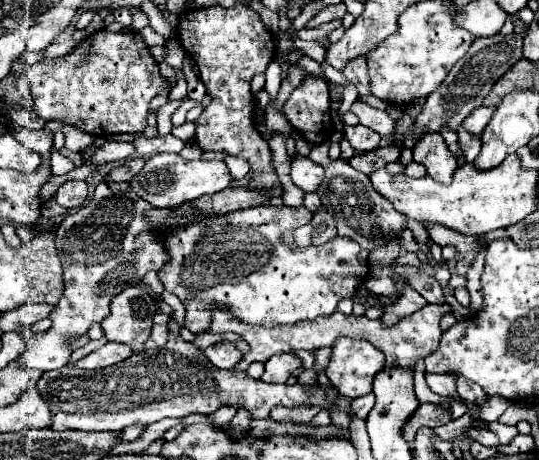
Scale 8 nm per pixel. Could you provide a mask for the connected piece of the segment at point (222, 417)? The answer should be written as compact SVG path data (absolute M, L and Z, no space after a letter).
M227 405L227 407L223 407L223 409L217 409L217 413L209 415L209 419L211 419L215 425L219 425L221 429L227 429L227 425L229 425L229 421L233 419L235 413L236 408Z

